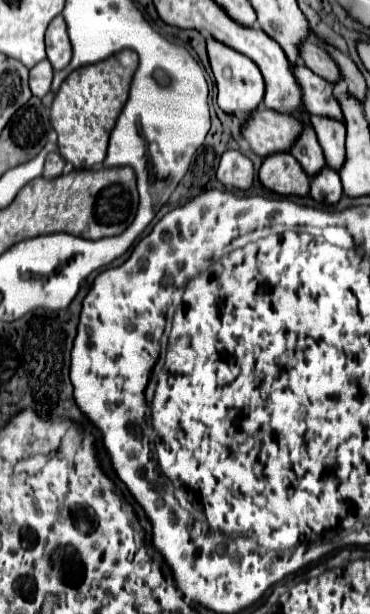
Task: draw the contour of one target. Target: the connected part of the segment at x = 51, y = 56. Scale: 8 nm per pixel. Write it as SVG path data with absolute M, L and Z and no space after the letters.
M56 16L46 30L46 54L56 72L68 66L70 62L72 50L70 50L70 38L66 32L64 16Z

